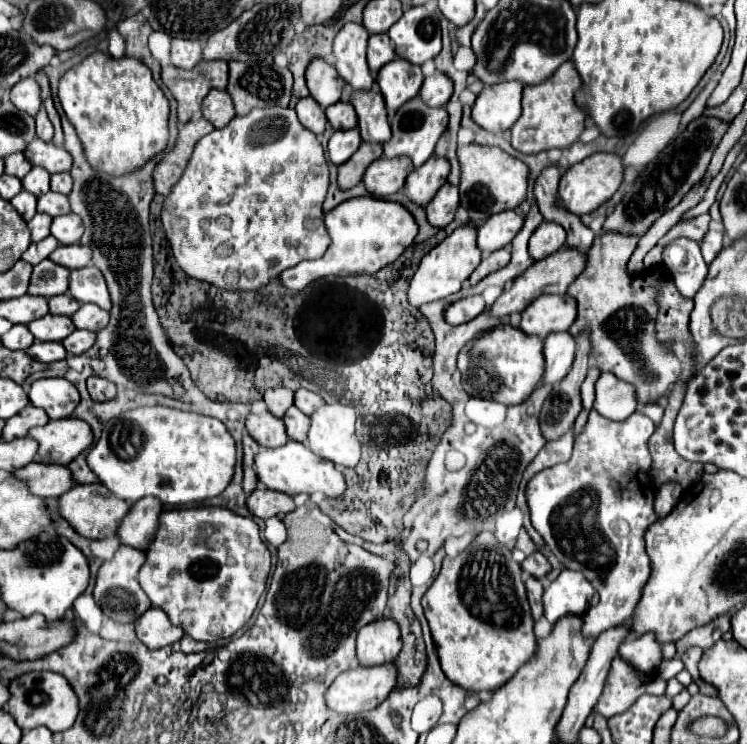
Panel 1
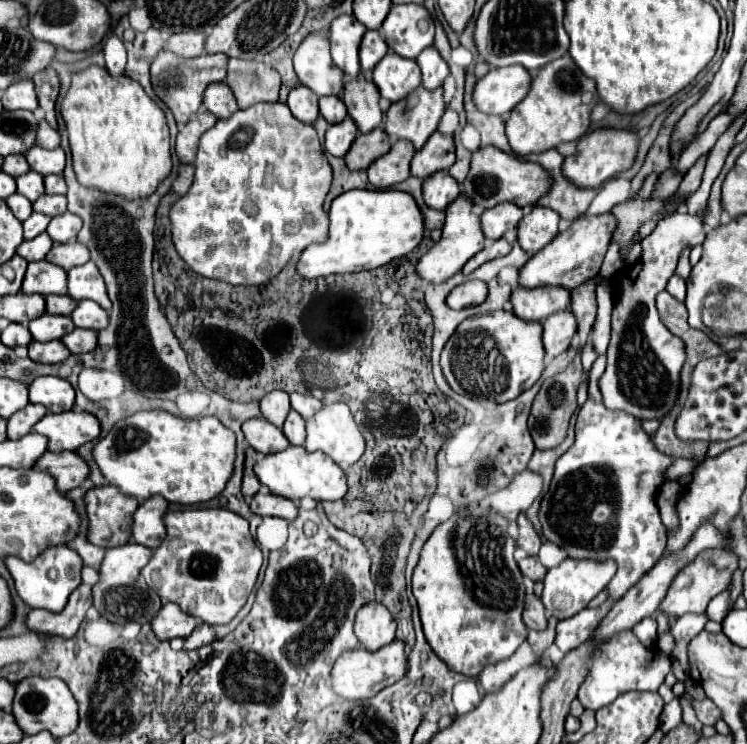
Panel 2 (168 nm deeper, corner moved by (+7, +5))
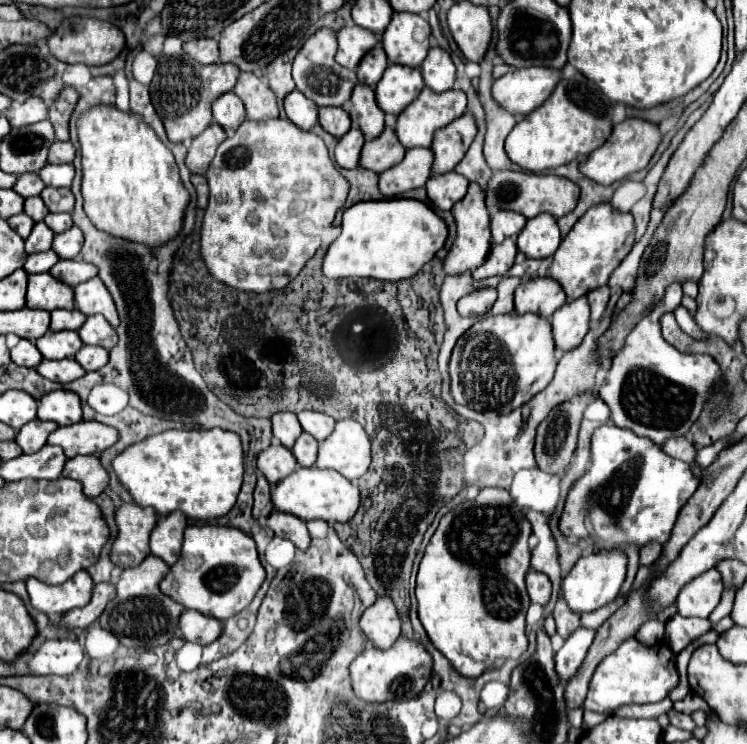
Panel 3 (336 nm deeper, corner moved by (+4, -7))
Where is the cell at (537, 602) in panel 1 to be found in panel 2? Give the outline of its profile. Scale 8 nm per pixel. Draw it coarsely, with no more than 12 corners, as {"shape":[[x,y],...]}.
{"shape":[[533,592],[525,596],[523,622],[531,630],[545,630],[545,608]]}

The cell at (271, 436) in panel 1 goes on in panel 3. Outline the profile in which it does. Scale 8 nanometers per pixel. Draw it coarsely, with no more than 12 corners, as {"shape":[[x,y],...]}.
{"shape":[[272,444],[258,456],[270,486],[298,468],[294,454]]}

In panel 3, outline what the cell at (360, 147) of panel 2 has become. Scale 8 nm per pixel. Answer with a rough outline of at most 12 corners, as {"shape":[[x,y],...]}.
{"shape":[[386,128],[364,144],[360,166],[380,174],[404,158],[406,148]]}

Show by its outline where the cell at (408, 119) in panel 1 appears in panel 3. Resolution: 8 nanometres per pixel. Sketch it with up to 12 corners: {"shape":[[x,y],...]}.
{"shape":[[462,90],[420,96],[398,116],[406,148],[432,144],[438,128],[466,114]]}

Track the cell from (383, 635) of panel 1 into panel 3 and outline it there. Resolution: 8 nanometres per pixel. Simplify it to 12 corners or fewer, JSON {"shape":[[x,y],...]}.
{"shape":[[380,596],[360,620],[376,648],[400,636],[400,616],[390,596]]}

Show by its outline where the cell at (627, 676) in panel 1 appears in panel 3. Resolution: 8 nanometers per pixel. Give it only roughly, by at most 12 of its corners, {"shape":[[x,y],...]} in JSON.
{"shape":[[628,638],[606,656],[584,708],[660,702],[678,684],[662,640]]}

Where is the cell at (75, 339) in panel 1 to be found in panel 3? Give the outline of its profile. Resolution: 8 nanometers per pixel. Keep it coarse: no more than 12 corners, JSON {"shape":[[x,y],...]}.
{"shape":[[82,346],[76,354],[80,366],[100,370],[108,364],[108,350]]}

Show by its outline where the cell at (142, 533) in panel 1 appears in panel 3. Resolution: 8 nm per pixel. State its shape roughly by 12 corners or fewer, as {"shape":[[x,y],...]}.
{"shape":[[184,512],[158,520],[152,554],[176,564],[188,520]]}

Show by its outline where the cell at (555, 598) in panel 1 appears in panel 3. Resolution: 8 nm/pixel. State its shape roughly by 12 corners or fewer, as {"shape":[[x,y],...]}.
{"shape":[[590,552],[562,582],[570,610],[612,602],[626,578],[624,552]]}

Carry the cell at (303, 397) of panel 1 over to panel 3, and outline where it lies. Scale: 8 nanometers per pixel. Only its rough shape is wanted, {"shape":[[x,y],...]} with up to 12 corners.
{"shape":[[300,412],[302,430],[318,442],[332,434],[334,418],[322,412]]}

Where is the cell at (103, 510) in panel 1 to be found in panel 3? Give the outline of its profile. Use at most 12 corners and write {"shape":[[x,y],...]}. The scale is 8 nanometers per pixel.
{"shape":[[122,504],[112,562],[130,568],[150,556],[154,508]]}

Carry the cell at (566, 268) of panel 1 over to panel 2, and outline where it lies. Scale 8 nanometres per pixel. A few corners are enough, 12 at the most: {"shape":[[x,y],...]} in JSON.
{"shape":[[575,220],[527,260],[521,288],[597,276],[617,220]]}

